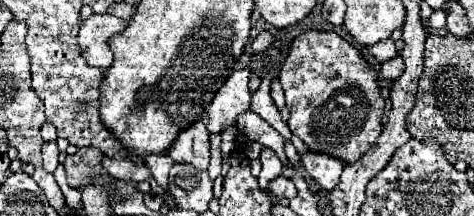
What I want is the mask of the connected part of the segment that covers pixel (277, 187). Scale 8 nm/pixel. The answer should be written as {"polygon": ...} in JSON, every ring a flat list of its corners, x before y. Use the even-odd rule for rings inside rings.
{"polygon":[[278,176,278,178,274,178,270,184,268,184,268,190,276,196,276,198,280,198,280,200,292,200,294,196,296,196,296,186,294,186,294,182,290,180,290,178,284,178,284,176]]}

